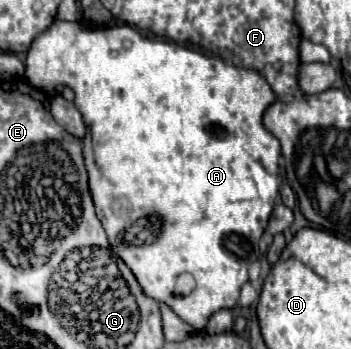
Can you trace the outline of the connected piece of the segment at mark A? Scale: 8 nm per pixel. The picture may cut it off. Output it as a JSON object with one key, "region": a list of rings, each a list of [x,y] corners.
{"region":[[[56,19],[36,41],[32,43],[26,57],[26,81],[48,93],[54,91],[56,85],[68,85],[74,93],[74,105],[84,117],[86,129],[90,131],[92,146],[84,146],[83,157],[88,171],[88,184],[96,215],[108,235],[112,251],[128,265],[128,269],[138,279],[146,297],[166,303],[182,321],[192,325],[194,329],[204,329],[206,321],[212,313],[220,309],[232,309],[238,303],[240,287],[248,281],[248,267],[260,259],[258,241],[266,229],[268,217],[278,199],[278,157],[280,143],[274,135],[270,135],[262,125],[262,115],[270,103],[274,103],[274,93],[266,79],[252,71],[224,63],[218,57],[206,57],[198,51],[180,47],[172,41],[154,41],[142,37],[130,25],[114,25],[112,29],[86,29],[80,23],[60,21]]]}

